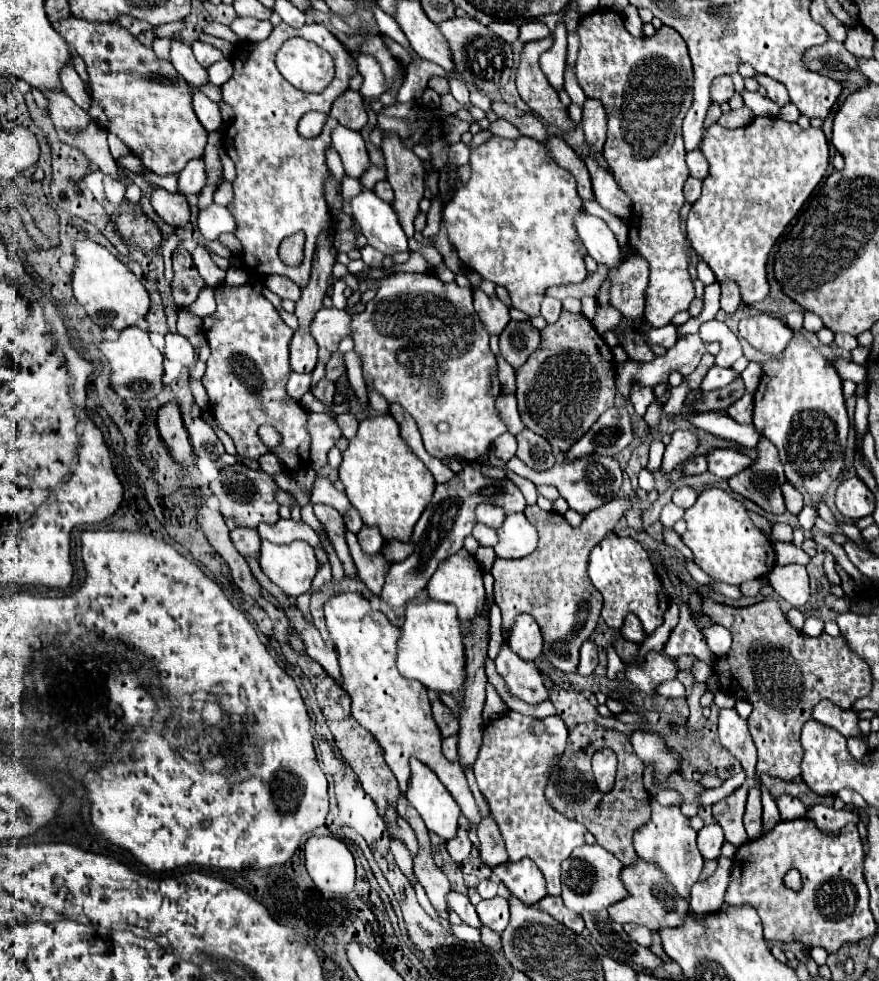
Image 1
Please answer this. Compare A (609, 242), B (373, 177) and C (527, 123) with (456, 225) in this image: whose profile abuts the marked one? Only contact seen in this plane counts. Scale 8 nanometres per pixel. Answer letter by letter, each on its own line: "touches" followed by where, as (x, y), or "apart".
A: touches (578, 233)
B: apart
C: touches (533, 138)

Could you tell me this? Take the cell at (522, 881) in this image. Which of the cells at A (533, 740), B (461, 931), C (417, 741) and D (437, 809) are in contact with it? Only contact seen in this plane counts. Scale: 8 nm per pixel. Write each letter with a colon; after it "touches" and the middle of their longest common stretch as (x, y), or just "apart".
A: touches (536, 867)
B: apart
C: touches (500, 864)
D: apart

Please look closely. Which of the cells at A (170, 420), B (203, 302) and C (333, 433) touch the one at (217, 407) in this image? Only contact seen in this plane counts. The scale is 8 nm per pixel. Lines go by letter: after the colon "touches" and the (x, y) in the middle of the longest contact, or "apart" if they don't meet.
A: apart
B: touches (215, 305)
C: touches (310, 441)

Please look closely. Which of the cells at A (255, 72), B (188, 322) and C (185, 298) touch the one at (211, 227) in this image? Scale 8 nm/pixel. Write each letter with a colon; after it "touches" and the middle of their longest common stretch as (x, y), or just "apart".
A: touches (232, 217)
B: apart
C: apart

